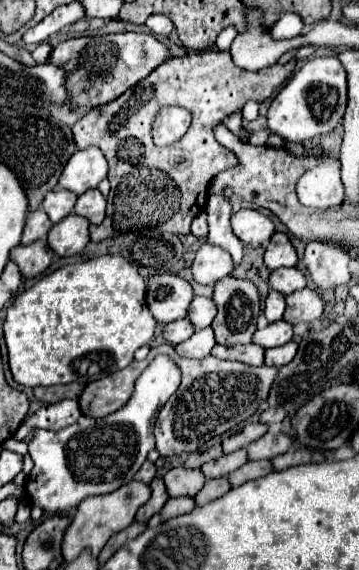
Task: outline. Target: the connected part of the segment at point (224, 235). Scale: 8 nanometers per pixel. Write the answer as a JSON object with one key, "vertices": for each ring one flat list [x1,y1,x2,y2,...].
{"vertices":[[211,195,209,203,207,203,207,215,209,215,207,243,225,249,237,267,243,259,243,243,235,237,235,233,229,225,231,203,227,201,227,197,225,195]]}

